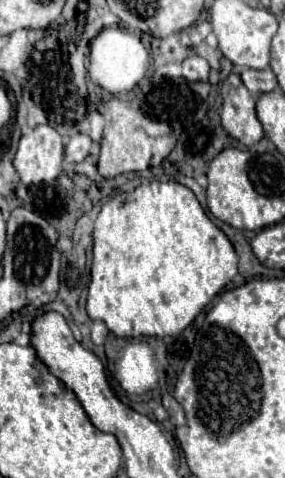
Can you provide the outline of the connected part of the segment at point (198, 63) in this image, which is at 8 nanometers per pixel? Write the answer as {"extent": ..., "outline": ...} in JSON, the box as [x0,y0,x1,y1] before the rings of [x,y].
{"extent":[182,54,210,82],"outline":[[[190,54],[184,62],[182,62],[182,76],[186,80],[192,80],[192,82],[204,82],[208,80],[208,72],[210,72],[210,66],[204,58],[196,56],[196,54]]]}

